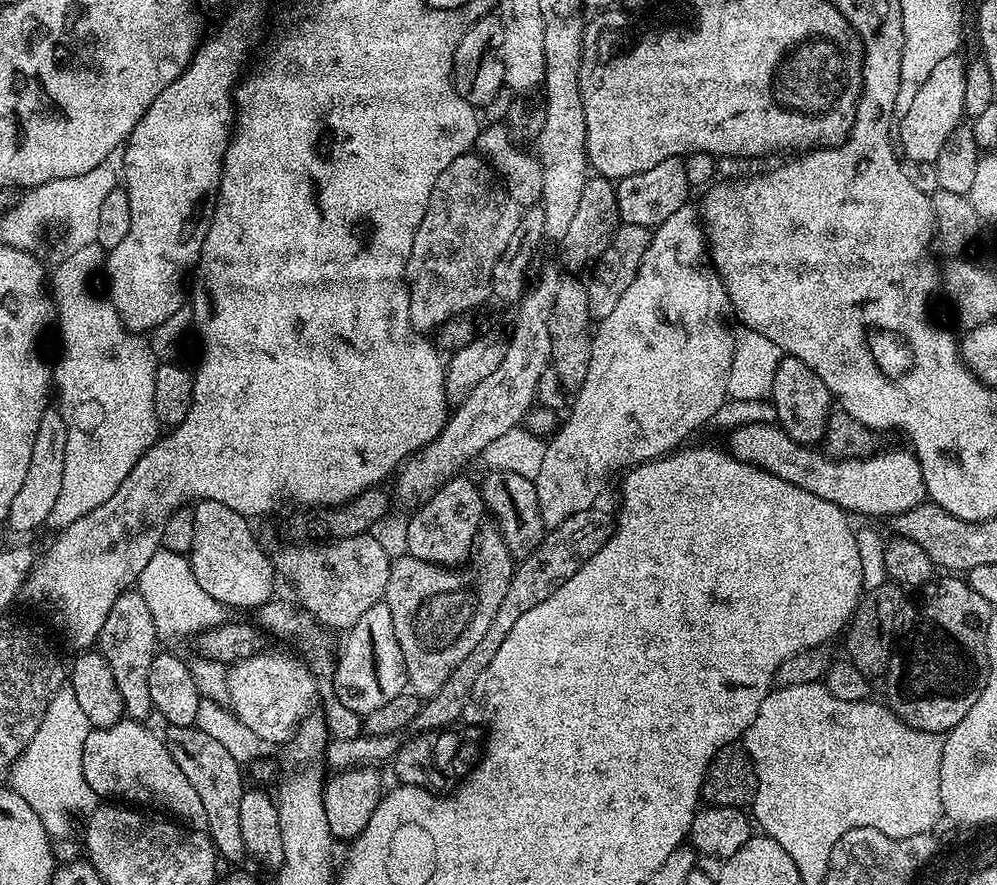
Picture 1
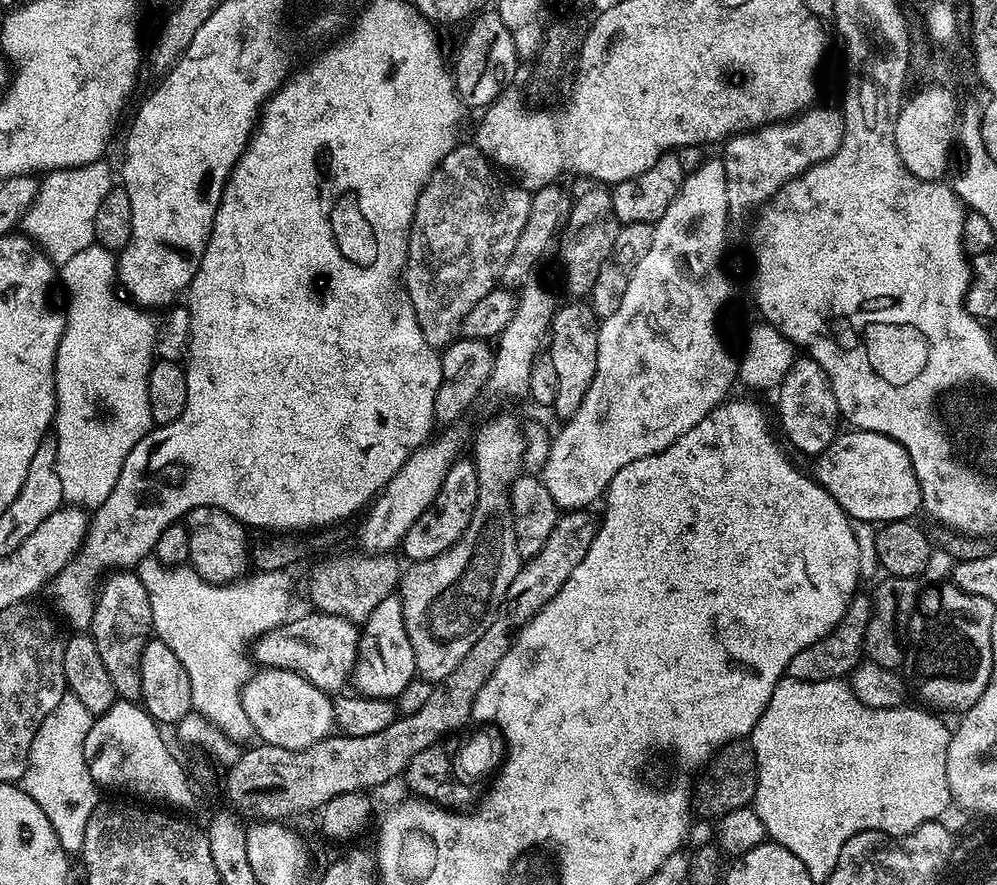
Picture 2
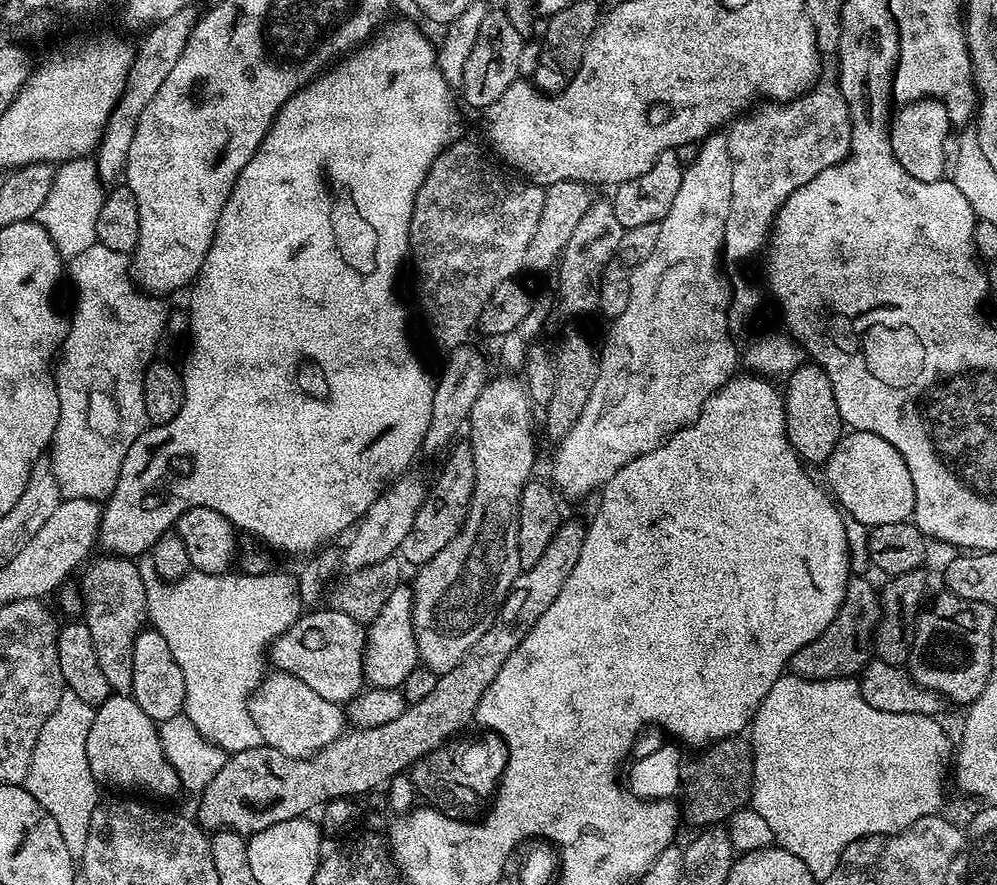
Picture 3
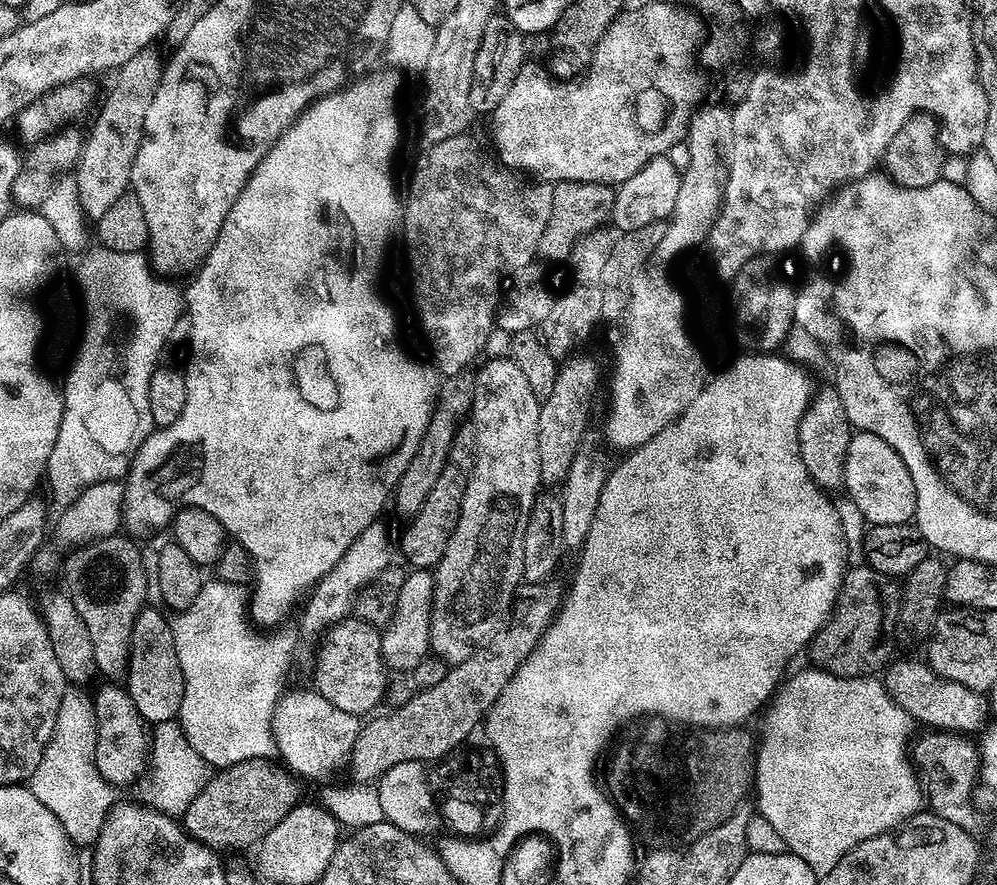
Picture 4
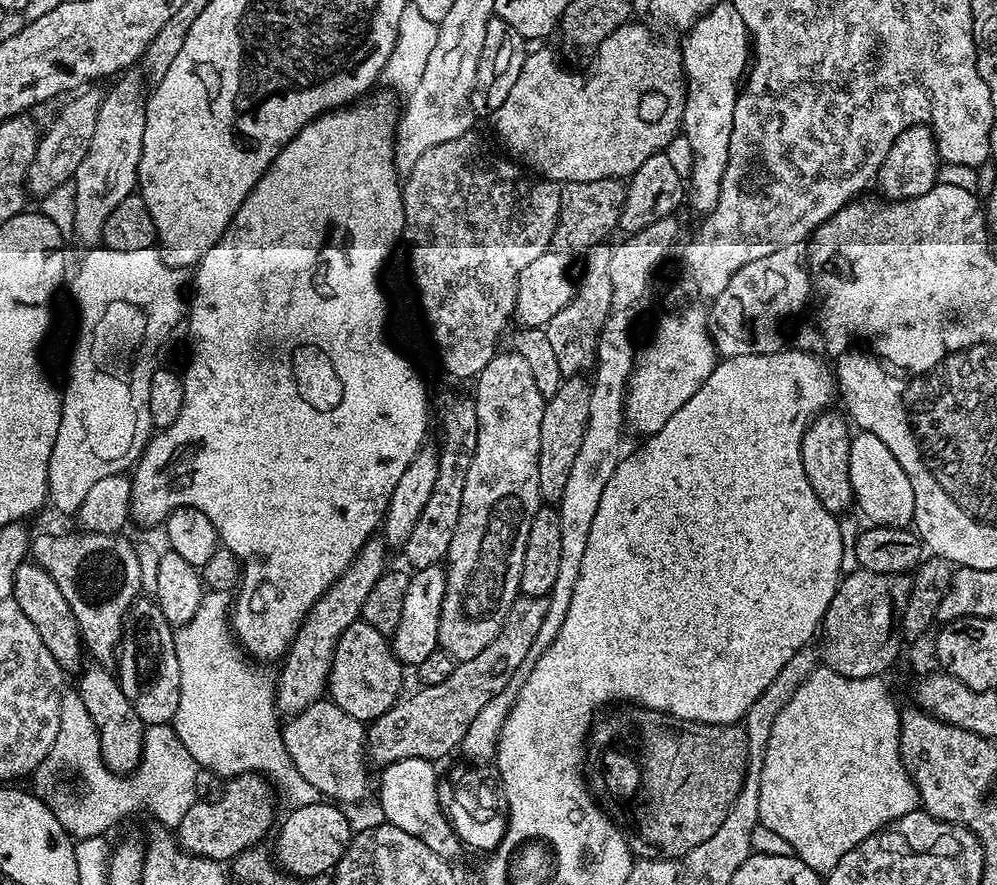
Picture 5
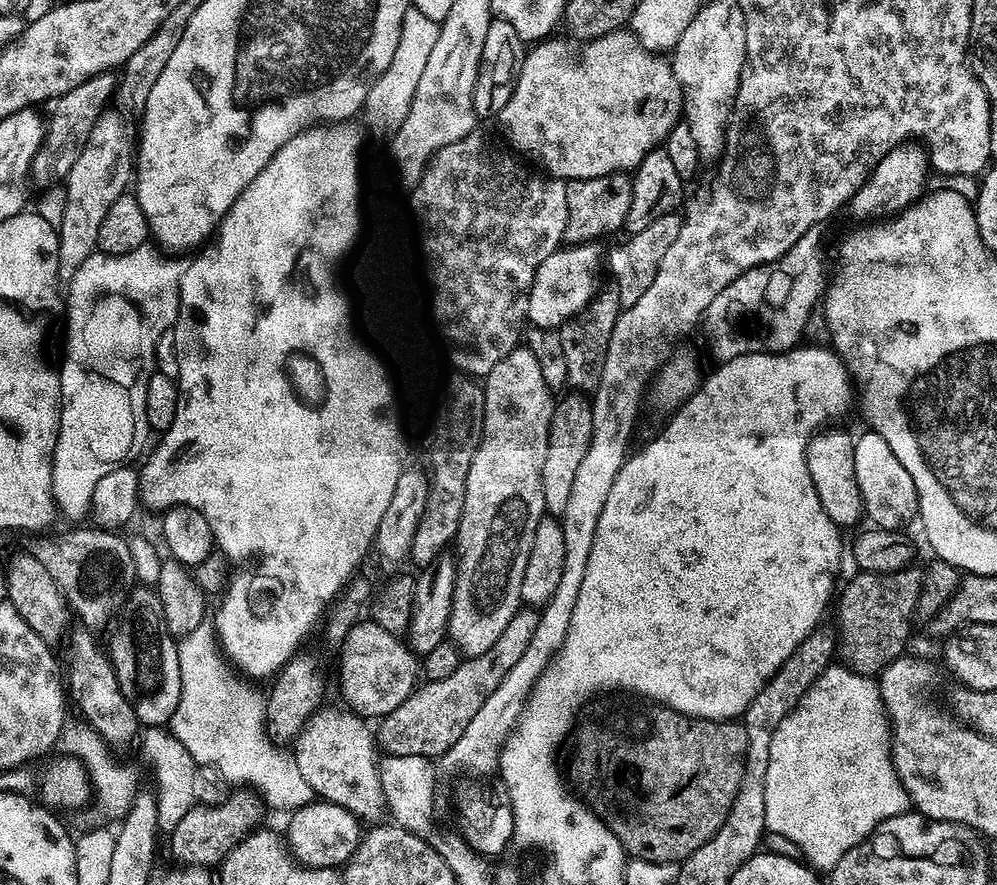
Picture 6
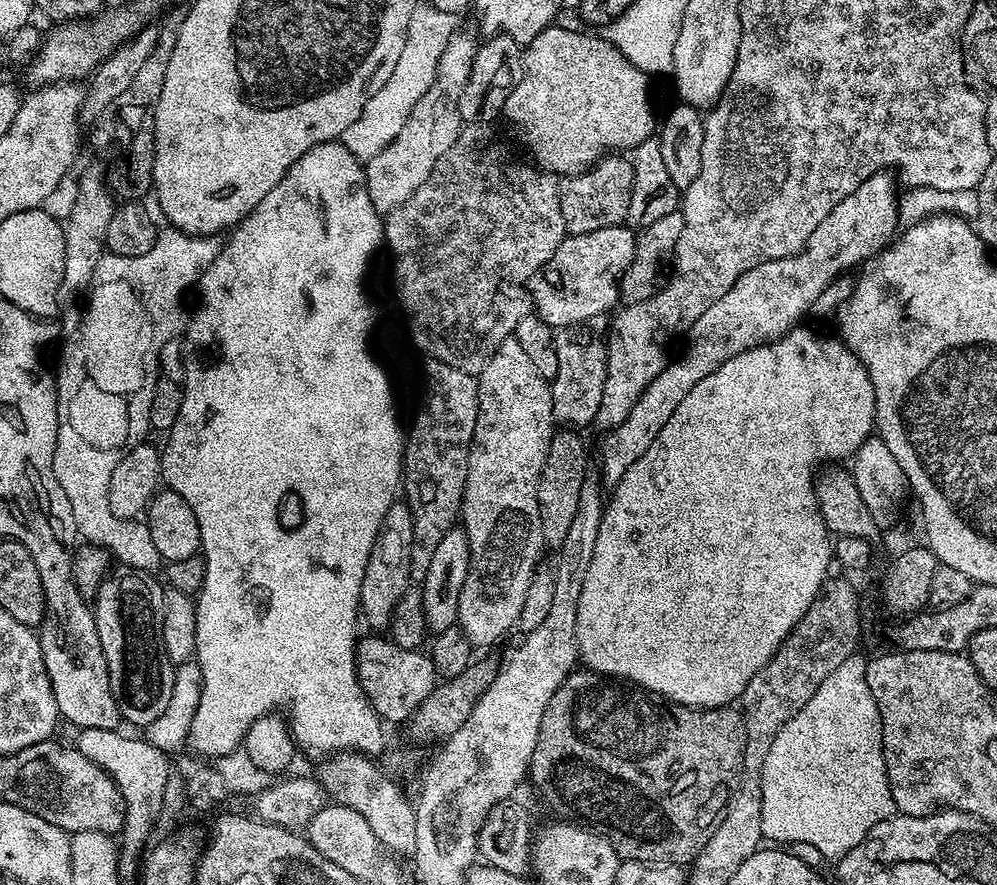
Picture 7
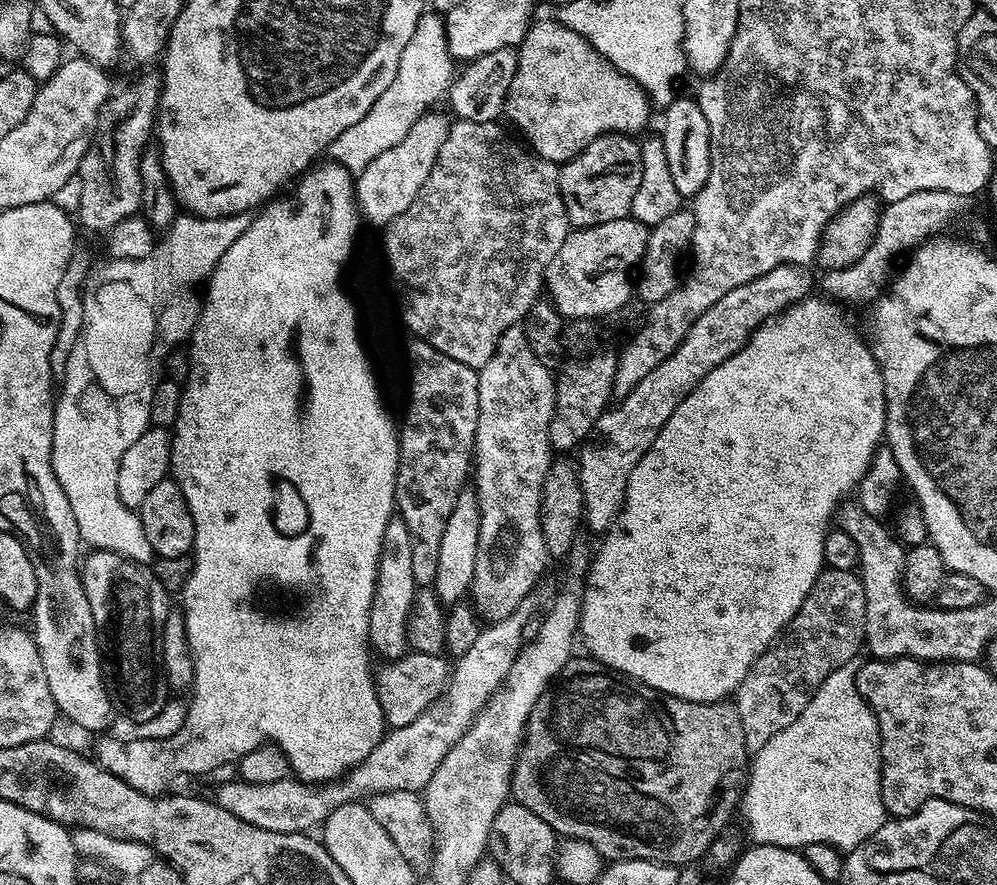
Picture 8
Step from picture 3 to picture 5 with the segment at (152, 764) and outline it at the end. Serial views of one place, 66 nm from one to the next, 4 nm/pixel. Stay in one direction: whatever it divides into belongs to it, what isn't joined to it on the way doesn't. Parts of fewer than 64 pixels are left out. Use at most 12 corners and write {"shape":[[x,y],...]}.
{"shape":[[85,667],[78,691],[111,772],[131,774],[146,725],[107,667]]}

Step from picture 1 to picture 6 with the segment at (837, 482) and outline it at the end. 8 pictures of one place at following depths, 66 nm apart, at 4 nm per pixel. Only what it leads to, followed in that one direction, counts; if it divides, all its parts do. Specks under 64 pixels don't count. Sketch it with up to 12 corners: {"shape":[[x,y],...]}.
{"shape":[[882,434],[855,437],[867,519],[900,532],[917,519],[914,478]]}

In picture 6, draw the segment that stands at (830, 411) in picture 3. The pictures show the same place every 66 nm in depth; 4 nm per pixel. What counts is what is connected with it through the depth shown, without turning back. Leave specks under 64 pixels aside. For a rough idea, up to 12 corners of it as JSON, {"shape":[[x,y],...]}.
{"shape":[[817,433],[806,466],[822,510],[847,530],[865,515],[853,433]]}

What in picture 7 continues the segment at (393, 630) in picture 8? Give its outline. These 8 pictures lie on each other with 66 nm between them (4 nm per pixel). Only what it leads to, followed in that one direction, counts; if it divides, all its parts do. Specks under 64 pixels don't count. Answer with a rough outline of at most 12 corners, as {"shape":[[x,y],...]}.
{"shape":[[393,502],[378,526],[360,610],[384,630],[406,590],[414,518]]}

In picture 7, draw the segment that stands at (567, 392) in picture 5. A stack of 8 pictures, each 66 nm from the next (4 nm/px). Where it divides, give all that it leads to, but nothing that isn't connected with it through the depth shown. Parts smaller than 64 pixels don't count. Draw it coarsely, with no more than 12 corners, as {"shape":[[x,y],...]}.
{"shape":[[576,432],[553,435],[536,487],[544,542],[566,542],[586,479]]}

